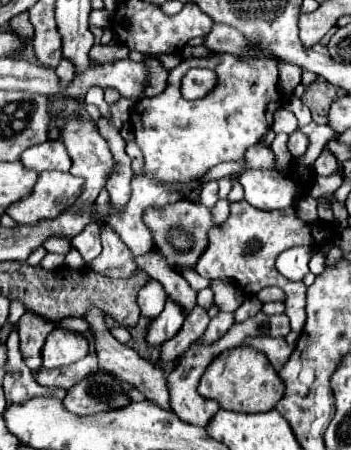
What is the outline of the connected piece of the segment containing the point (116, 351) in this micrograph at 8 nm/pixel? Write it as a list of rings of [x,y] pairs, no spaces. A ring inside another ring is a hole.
[[[90,308],[90,310],[86,310],[82,318],[90,324],[90,332],[92,332],[92,336],[94,336],[94,346],[96,346],[96,356],[98,356],[100,368],[110,370],[110,372],[116,374],[122,382],[132,384],[132,386],[138,388],[148,400],[154,400],[154,402],[158,402],[160,406],[170,406],[170,402],[168,402],[170,396],[168,396],[168,388],[166,388],[166,374],[164,374],[164,370],[160,370],[158,366],[150,364],[146,358],[142,358],[138,352],[134,352],[134,350],[128,348],[126,344],[118,342],[118,340],[110,334],[108,324],[104,322],[104,312],[102,312],[100,308]]]

